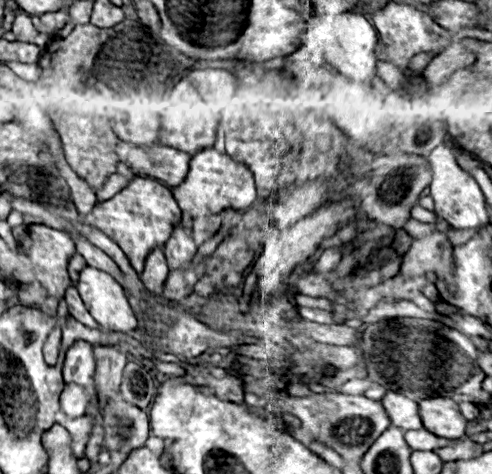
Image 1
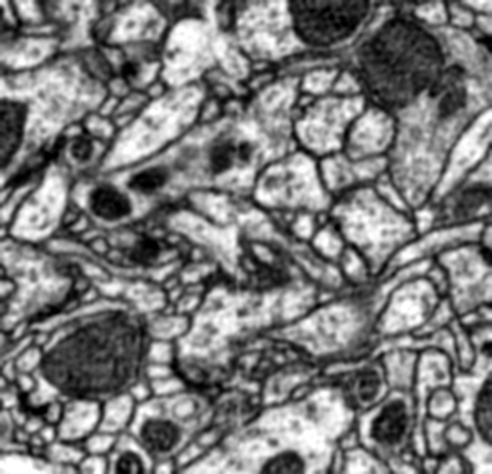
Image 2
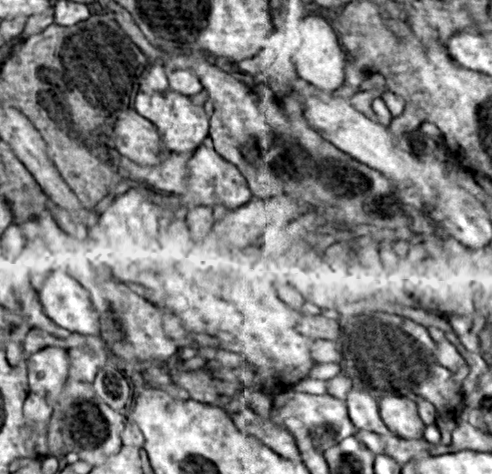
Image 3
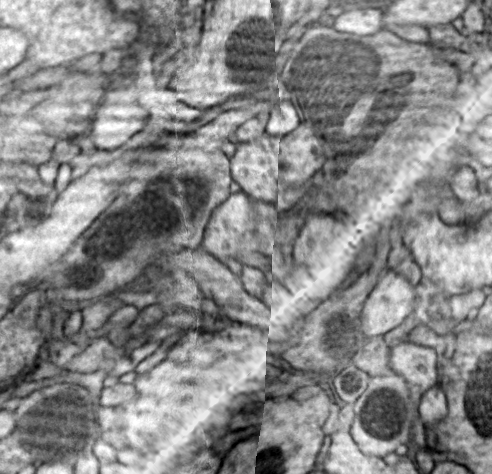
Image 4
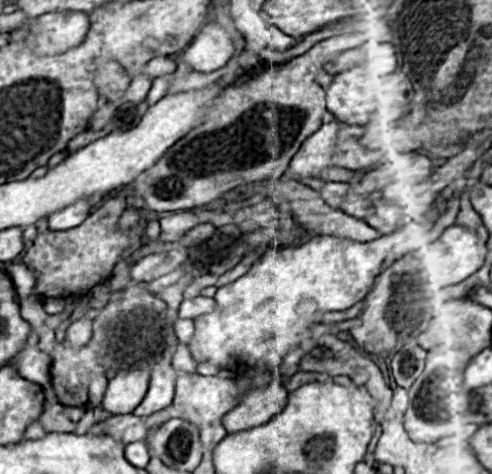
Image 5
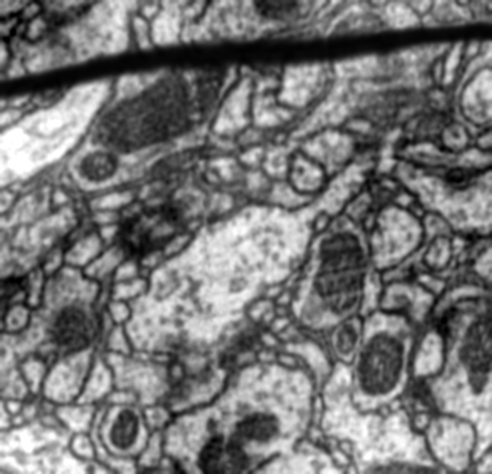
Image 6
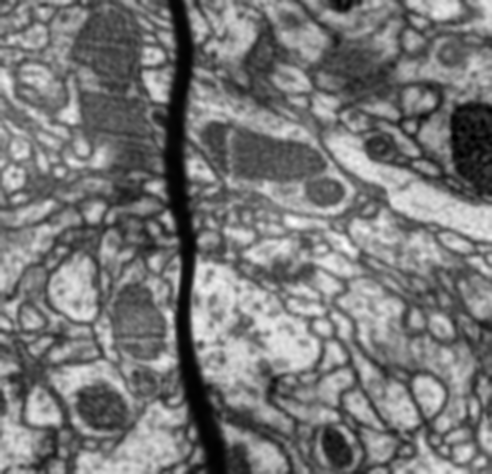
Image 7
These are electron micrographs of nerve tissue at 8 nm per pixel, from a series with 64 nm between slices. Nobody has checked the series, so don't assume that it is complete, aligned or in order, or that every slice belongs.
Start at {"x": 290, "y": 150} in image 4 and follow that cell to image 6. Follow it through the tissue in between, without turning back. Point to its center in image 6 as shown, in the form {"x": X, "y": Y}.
{"x": 305, "y": 79}

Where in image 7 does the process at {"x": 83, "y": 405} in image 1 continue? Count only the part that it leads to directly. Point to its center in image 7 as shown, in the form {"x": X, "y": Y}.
{"x": 41, "y": 412}

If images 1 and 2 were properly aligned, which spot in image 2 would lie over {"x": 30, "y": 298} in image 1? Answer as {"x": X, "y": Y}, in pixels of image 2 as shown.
{"x": 487, "y": 314}

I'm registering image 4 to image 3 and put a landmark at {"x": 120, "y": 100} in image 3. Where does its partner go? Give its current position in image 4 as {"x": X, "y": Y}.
{"x": 311, "y": 113}

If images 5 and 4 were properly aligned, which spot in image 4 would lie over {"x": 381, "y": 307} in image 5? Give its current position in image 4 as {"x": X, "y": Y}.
{"x": 316, "y": 341}

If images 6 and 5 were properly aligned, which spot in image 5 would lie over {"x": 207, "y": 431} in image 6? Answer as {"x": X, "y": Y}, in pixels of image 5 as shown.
{"x": 263, "y": 448}

